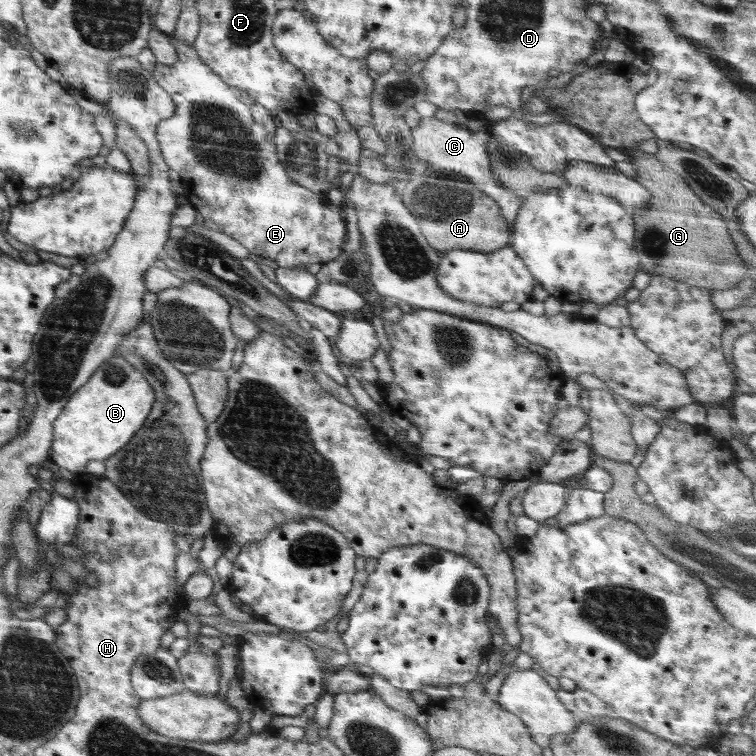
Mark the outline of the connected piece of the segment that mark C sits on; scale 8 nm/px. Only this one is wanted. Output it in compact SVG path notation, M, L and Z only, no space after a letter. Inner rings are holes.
M421 117L420 124L416 128L411 128L412 150L416 156L422 160L434 164L431 166L434 170L452 170L460 172L474 183L474 186L490 196L500 207L502 216L510 222L516 220L520 212L520 206L524 198L520 195L506 189L504 183L492 173L490 167L490 155L486 151L486 139L482 135L474 134L466 128L456 123L447 123L437 119Z

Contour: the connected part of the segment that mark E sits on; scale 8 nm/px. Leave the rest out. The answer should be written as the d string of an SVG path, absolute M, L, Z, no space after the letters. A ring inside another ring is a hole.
M171 37L170 42L174 45L176 54L178 55L176 62L168 66L157 64L156 68L152 70L152 74L156 82L158 82L158 85L172 97L176 110L174 110L174 114L172 114L170 118L163 119L159 122L159 126L157 127L157 139L166 164L170 169L175 170L180 175L181 187L178 191L184 194L188 202L203 216L203 225L224 232L232 238L235 238L242 246L248 249L251 256L255 259L258 260L259 258L268 257L272 260L276 260L280 267L295 268L295 266L302 266L302 264L308 267L310 264L323 265L324 263L334 260L341 254L347 240L346 222L342 208L330 204L329 200L322 202L322 199L311 190L300 186L288 178L288 173L286 173L284 165L277 157L277 148L274 144L274 134L277 127L272 120L272 113L265 106L256 102L256 100L245 91L228 86L207 64L202 62L193 46L188 46L188 44L184 44L184 42L180 42L180 40L176 40L176 38L173 37Z

